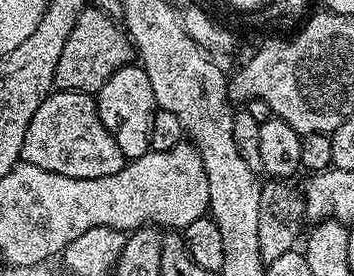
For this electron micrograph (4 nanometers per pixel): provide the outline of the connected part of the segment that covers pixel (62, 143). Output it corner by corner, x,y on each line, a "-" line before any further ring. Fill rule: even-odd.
54,90
35,109
35,117
27,125
27,137
23,137
21,159
39,165
39,169
76,179
114,175
127,162
119,145
115,145
115,137
111,137
99,117
96,98
82,91
59,90

